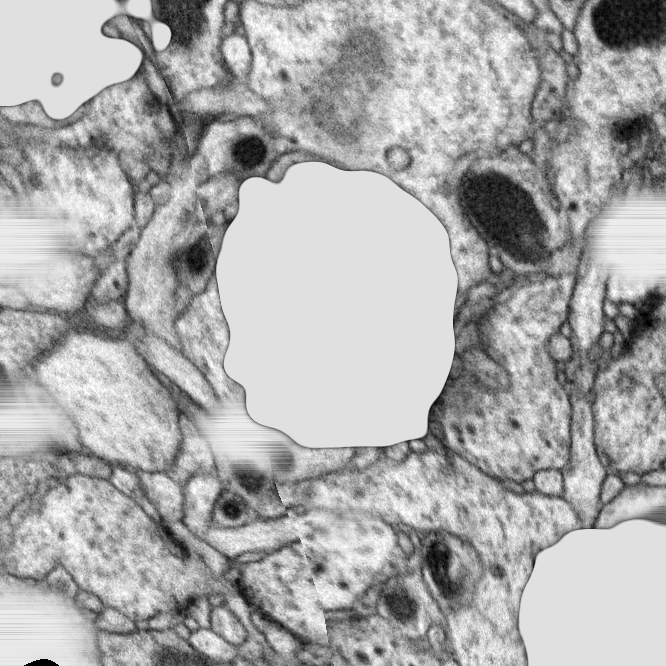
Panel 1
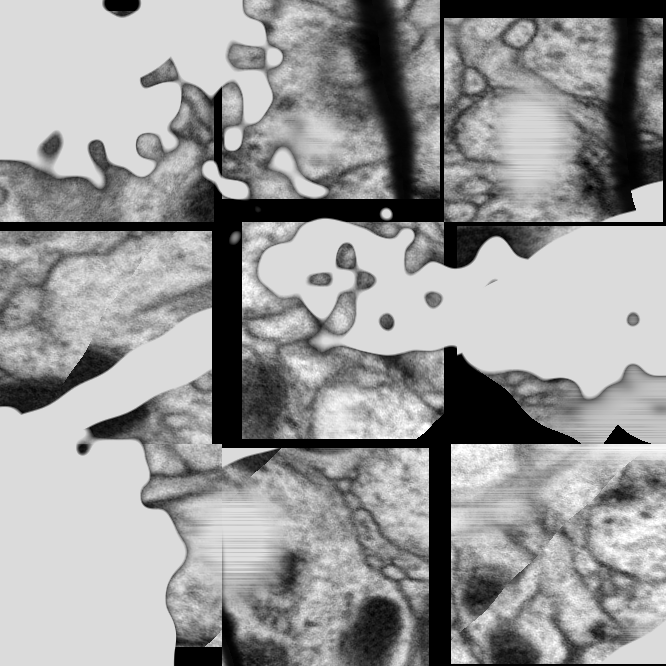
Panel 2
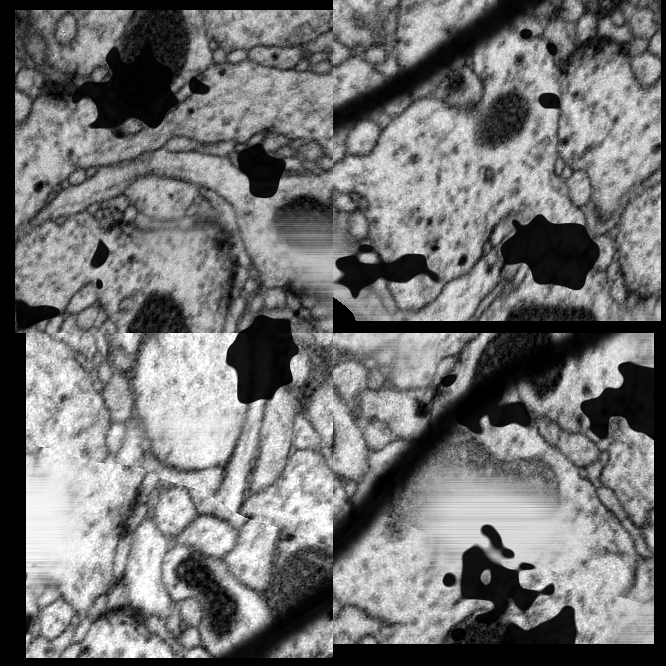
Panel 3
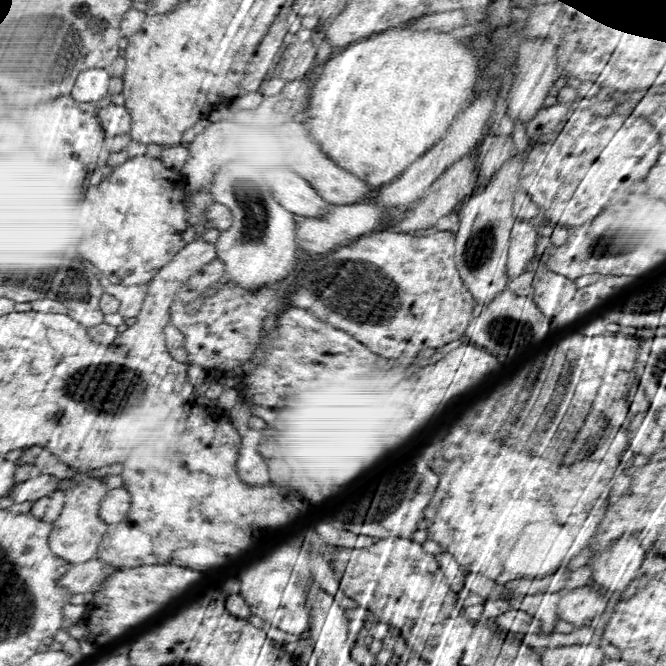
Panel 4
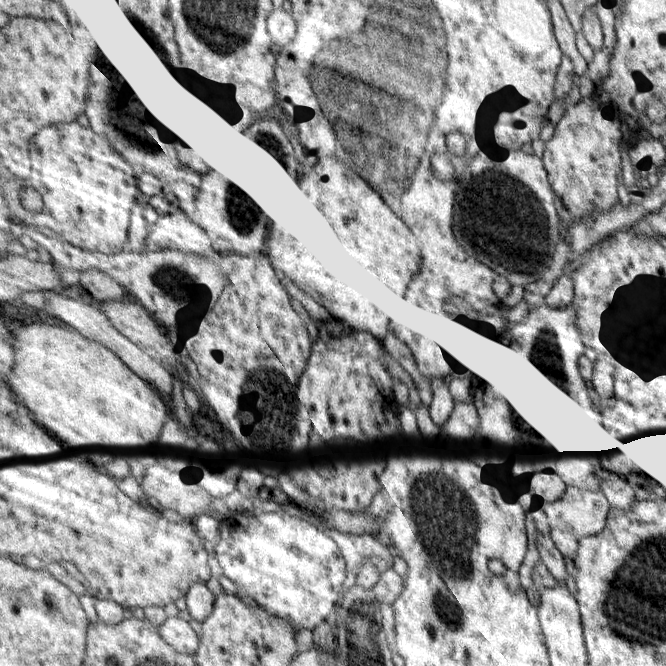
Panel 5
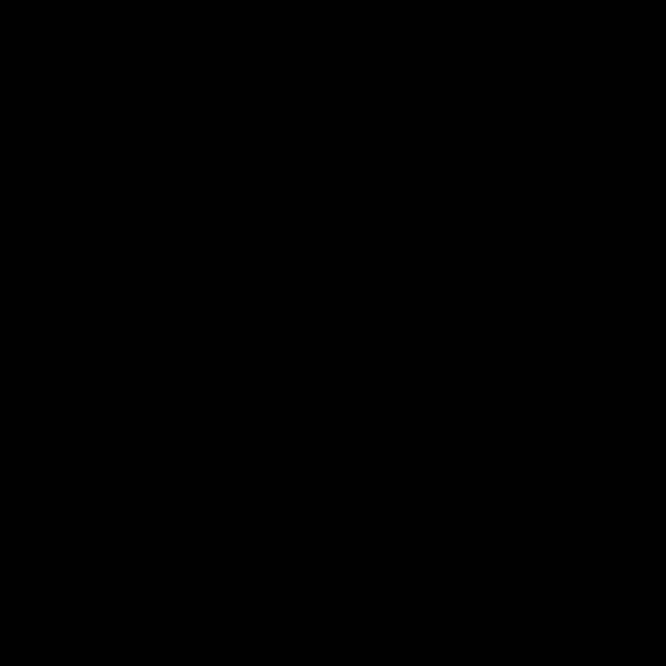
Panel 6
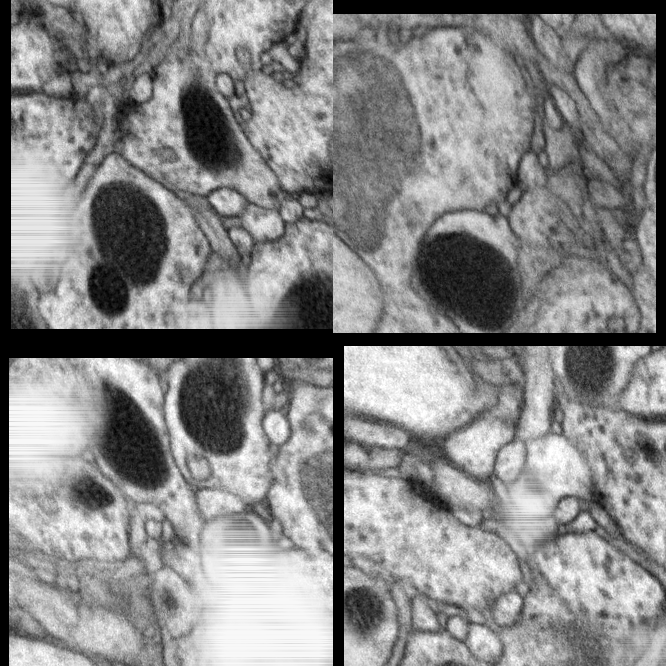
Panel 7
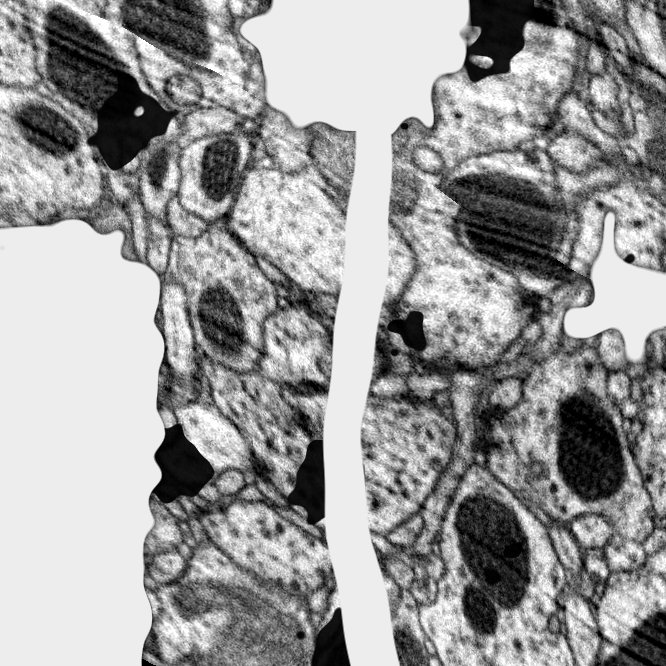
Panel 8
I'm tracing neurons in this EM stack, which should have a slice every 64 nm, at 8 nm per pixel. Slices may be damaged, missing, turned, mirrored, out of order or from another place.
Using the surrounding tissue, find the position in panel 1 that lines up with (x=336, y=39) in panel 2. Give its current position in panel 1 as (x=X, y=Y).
(x=450, y=587)

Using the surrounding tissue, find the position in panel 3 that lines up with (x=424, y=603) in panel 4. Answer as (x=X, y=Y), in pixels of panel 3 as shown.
(x=275, y=94)

